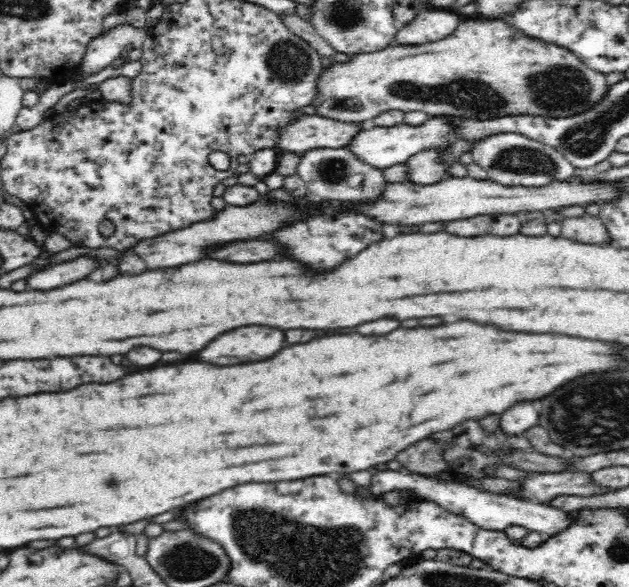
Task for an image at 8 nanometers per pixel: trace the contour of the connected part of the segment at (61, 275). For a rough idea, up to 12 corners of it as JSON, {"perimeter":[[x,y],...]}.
{"perimeter":[[97,259],[47,267],[31,275],[27,285],[37,291],[55,289],[87,277]]}

